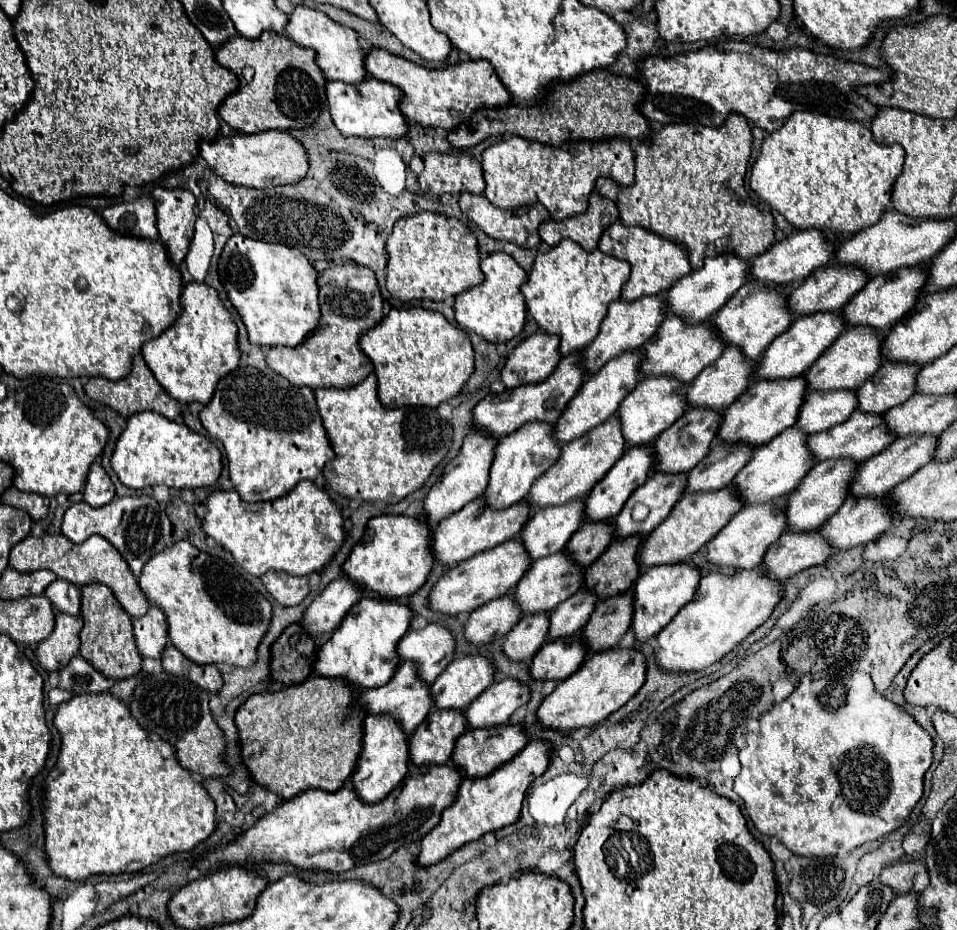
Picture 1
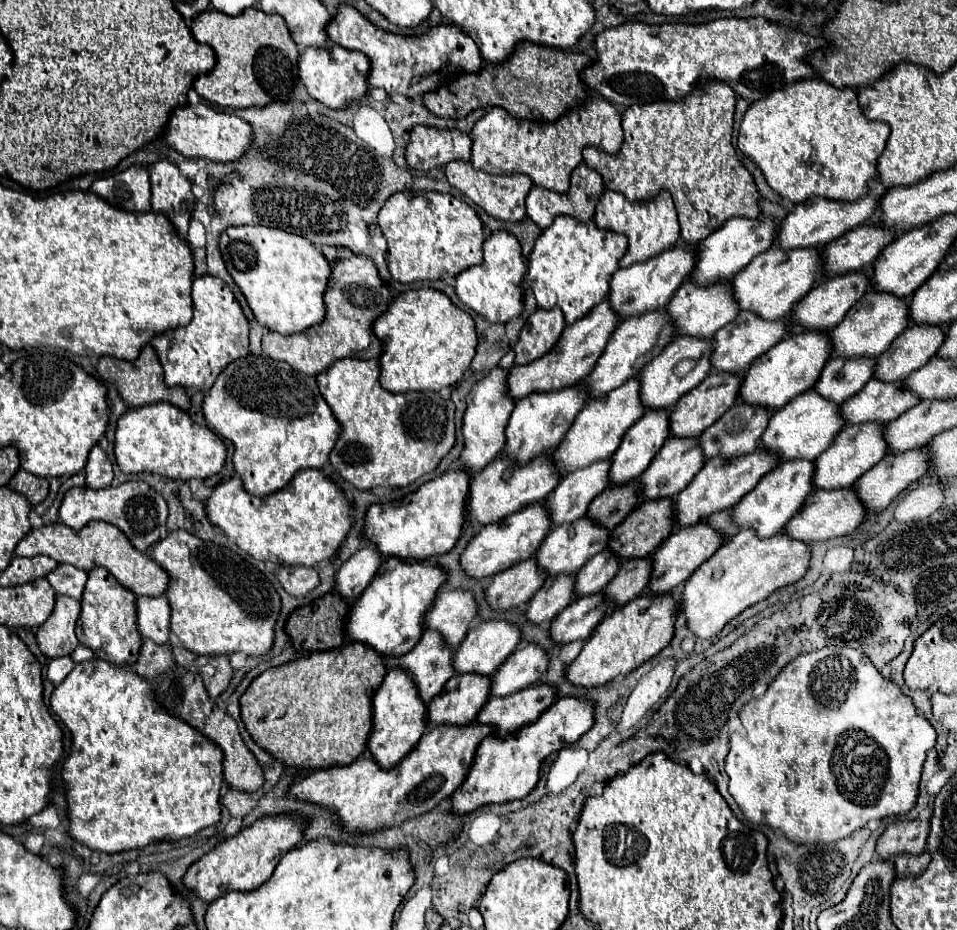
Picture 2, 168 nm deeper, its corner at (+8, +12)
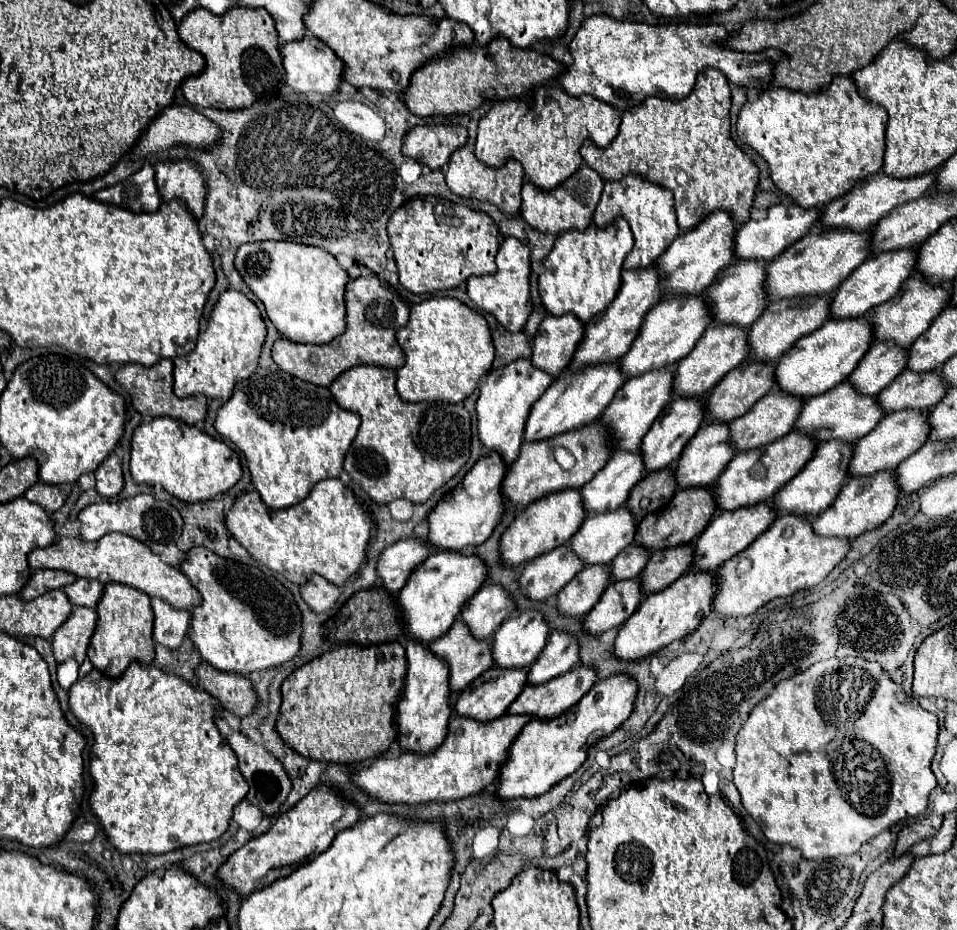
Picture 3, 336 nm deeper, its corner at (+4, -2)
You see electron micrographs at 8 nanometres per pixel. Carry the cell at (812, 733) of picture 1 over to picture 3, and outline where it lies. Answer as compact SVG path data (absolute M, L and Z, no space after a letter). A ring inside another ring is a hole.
M861 656L829 658L829 660L813 664L805 672L799 672L799 674L779 682L773 688L773 692L751 710L747 722L743 724L743 728L737 734L737 748L735 748L737 764L733 770L733 784L737 786L737 790L741 794L741 802L743 802L745 810L755 820L763 822L763 832L771 842L789 844L789 846L801 850L803 858L807 858L807 860L855 854L865 842L869 842L879 832L891 828L897 822L915 818L927 808L929 794L937 786L935 774L931 772L931 760L933 760L935 746L937 746L937 732L939 732L937 714L923 710L915 698L907 696L903 692L903 688L887 676L887 672L881 668L879 662L869 662Z

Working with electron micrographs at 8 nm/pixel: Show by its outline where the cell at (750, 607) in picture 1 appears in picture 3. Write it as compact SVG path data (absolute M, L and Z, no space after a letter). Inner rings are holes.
M779 514L777 520L743 552L729 558L717 570L717 594L713 610L719 616L749 616L769 600L777 596L789 596L797 590L817 586L827 574L847 556L851 540L817 536L811 528L811 518L799 514ZM749 560L749 568L743 570L743 562Z

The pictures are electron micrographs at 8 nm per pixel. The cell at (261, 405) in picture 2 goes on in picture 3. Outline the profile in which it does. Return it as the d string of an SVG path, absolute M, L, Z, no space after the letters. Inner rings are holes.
M257 368L245 382L241 382L233 396L219 408L215 428L221 436L229 438L247 458L251 480L263 502L269 508L287 508L307 498L309 490L323 478L337 478L343 470L345 454L357 436L361 418L357 412L339 408L329 388L303 382L281 370Z

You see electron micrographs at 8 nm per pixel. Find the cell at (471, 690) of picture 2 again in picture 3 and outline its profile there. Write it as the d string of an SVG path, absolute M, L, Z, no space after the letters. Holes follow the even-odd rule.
M489 668L463 690L455 704L455 712L479 722L489 722L497 716L503 716L509 704L523 692L527 672L527 668Z

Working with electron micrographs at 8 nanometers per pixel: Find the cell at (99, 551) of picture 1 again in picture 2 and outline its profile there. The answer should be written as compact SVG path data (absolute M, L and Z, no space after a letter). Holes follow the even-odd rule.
M57 522L43 526L39 530L31 530L15 548L17 556L51 556L59 564L79 566L79 570L93 570L95 566L107 568L115 580L135 596L159 596L165 592L169 584L167 572L157 566L145 552L137 552L131 542L127 542L125 534L119 528L111 528L105 522L89 522L81 530L71 530L69 526Z

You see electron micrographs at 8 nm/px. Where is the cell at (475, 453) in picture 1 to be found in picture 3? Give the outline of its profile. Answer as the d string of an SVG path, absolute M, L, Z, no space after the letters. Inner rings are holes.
M519 358L513 364L495 368L485 376L485 380L479 386L481 394L477 400L477 418L479 418L479 438L487 452L497 450L507 464L517 460L529 410L553 380L555 378L551 374L535 368L527 358Z

